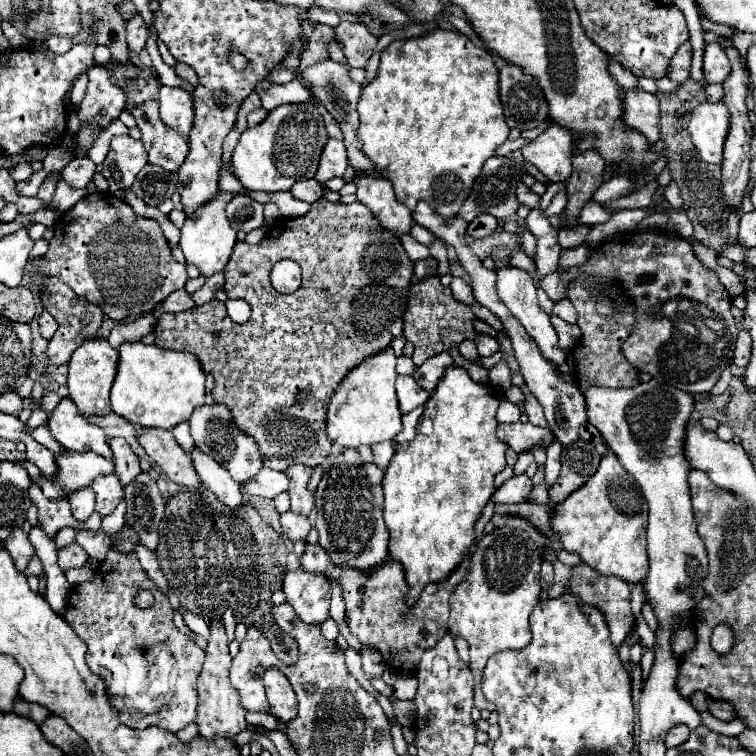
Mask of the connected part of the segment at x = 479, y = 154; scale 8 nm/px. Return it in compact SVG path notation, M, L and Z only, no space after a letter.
M432 30L412 40L392 42L380 56L376 78L362 90L358 112L358 138L364 144L362 150L378 166L378 172L394 184L396 198L410 210L414 210L420 200L436 204L436 212L448 218L456 216L468 198L482 164L510 134L502 114L498 66L492 54L456 30Z

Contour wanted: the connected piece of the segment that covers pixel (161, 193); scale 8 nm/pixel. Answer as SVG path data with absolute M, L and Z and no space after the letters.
M146 164L136 176L132 190L140 200L144 200L144 204L158 206L176 192L176 182L168 170L156 164Z

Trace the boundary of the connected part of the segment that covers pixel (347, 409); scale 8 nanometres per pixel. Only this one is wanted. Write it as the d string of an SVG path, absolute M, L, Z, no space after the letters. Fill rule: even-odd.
M388 346L382 352L370 356L368 360L362 360L344 380L338 384L326 414L326 426L328 436L334 444L340 444L344 448L358 448L360 444L372 446L376 442L392 440L400 430L400 408L398 398L394 390L396 382L396 356L394 350Z

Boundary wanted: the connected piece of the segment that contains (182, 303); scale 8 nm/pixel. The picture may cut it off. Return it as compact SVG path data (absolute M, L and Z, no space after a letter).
M176 290L154 310L154 316L158 318L164 312L184 312L184 310L190 310L192 306L194 306L192 296L186 290Z

